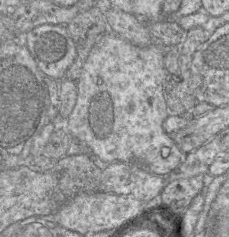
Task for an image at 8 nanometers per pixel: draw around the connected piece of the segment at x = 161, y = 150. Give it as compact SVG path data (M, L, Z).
M107 32L91 49L79 79L74 82L78 88L76 104L69 118L59 124L73 139L85 143L103 162L138 163L162 177L167 177L181 164L185 154L163 129L169 114L166 105L164 47L159 42L139 47Z

